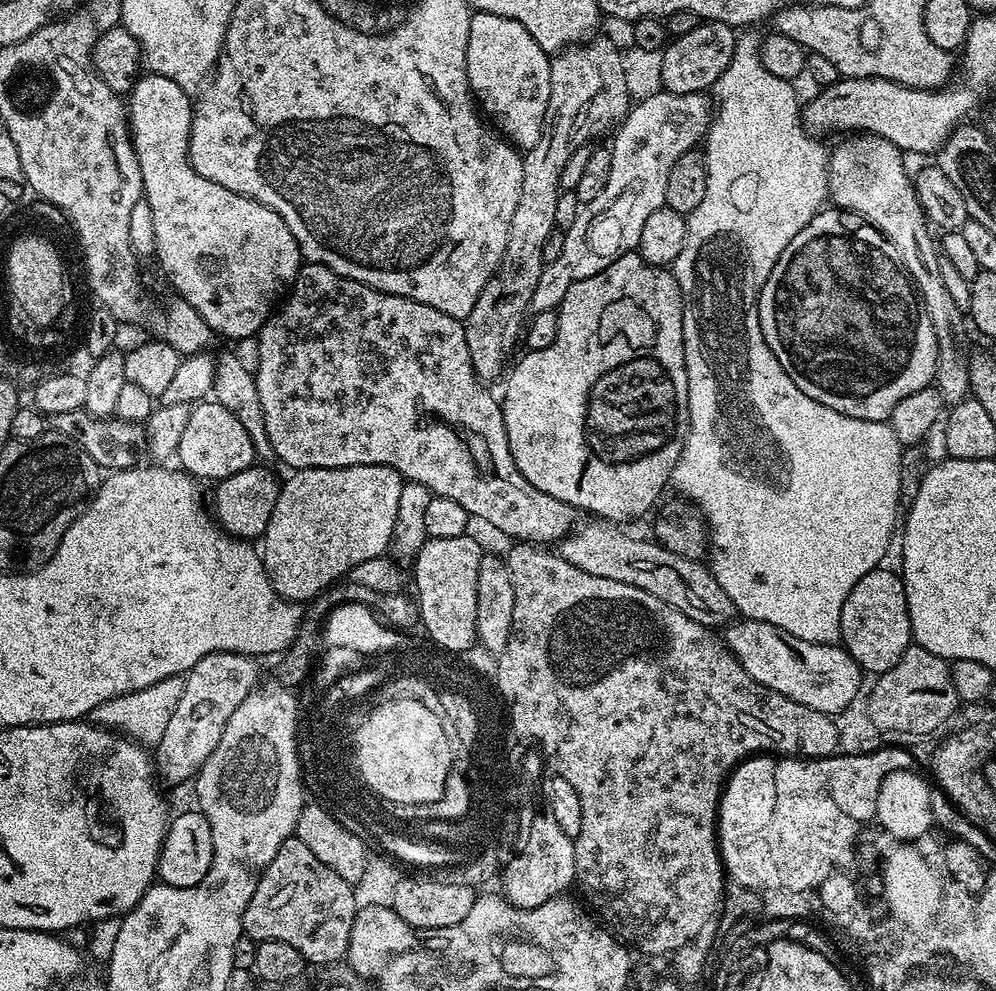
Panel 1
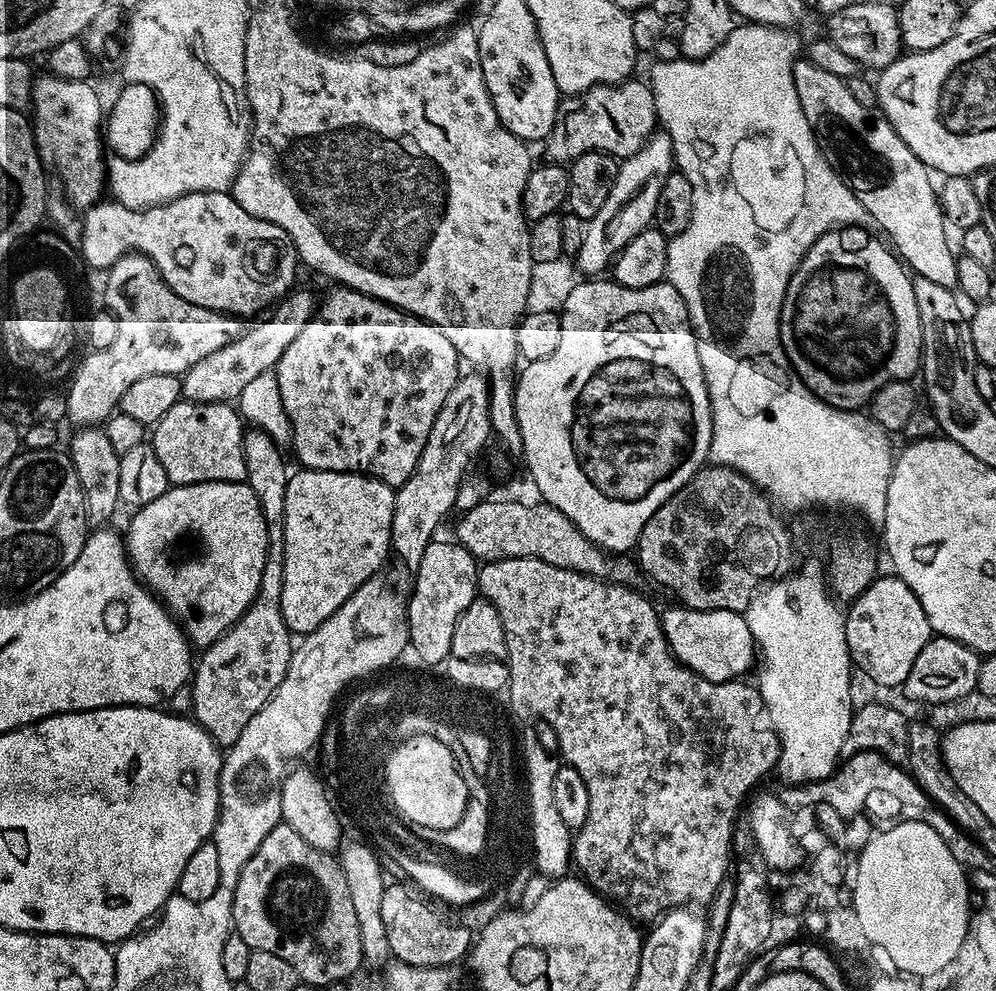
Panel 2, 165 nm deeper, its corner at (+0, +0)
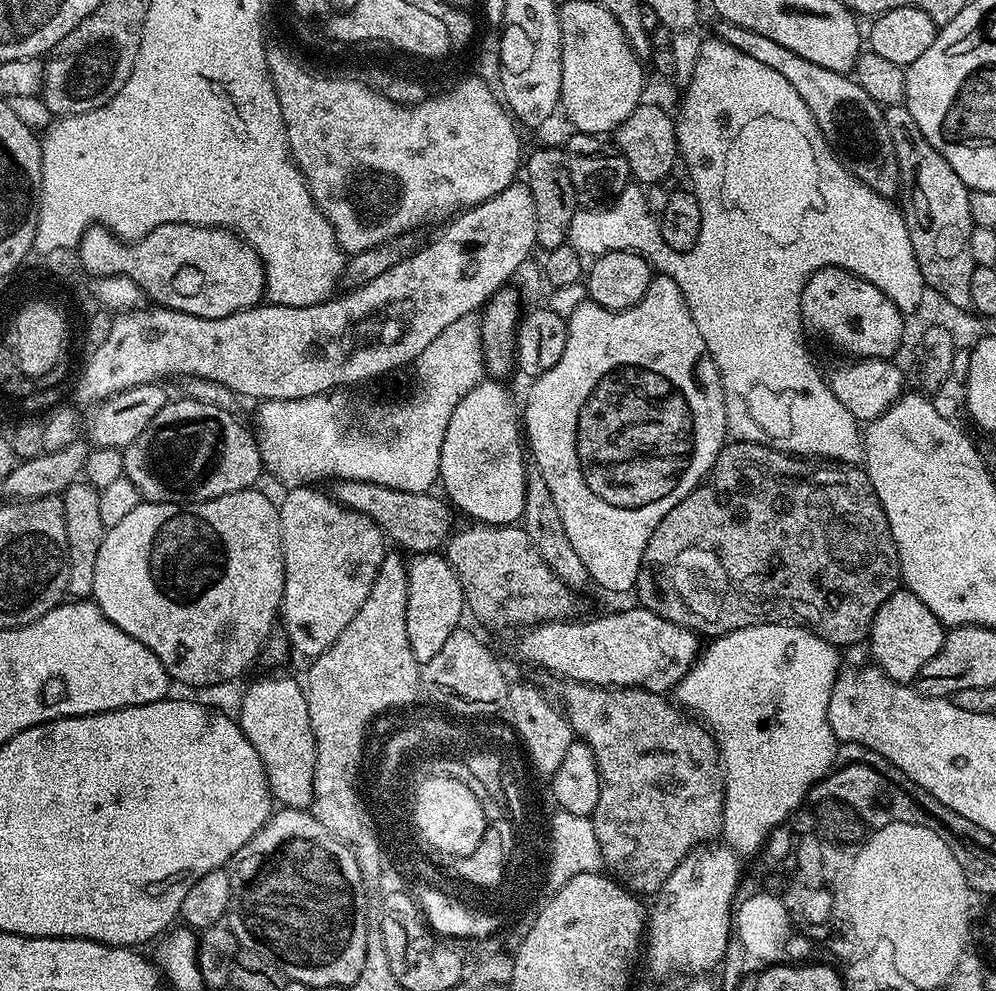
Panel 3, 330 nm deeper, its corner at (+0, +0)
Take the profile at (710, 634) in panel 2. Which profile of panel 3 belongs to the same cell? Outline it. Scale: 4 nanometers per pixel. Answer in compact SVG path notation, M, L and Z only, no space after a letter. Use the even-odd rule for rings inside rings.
M639 606L628 608L625 612L612 612L609 616L596 616L593 620L575 620L550 620L521 631L520 641L516 644L517 658L528 664L541 664L578 684L592 684L596 688L637 687L647 692L668 694L682 682L702 651L702 640L697 633Z

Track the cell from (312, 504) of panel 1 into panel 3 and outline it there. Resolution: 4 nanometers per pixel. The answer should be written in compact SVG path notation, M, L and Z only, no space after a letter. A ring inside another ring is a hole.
M312 486L285 491L284 501L279 501L280 537L284 539L284 603L282 624L288 627L286 639L307 658L321 656L326 649L346 630L350 618L362 610L374 578L378 578L378 566L382 566L386 551L386 537L369 516L350 510L339 504L331 495L315 492Z

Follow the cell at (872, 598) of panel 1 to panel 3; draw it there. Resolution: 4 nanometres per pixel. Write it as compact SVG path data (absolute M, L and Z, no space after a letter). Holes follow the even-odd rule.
M898 590L878 606L878 614L874 614L874 622L866 637L866 644L872 647L875 667L892 680L900 684L915 681L920 675L922 666L938 654L944 641L946 628L940 619L915 594L907 590Z

